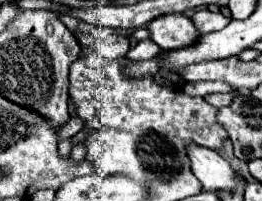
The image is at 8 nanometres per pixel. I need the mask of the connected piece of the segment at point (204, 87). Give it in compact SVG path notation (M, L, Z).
M199 81L186 83L183 87L184 93L201 95L201 97L205 97L207 93L213 93L213 91L233 91L233 87L229 83L225 83L225 81Z

